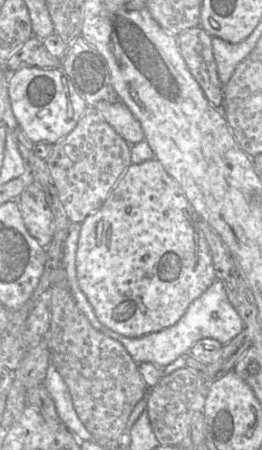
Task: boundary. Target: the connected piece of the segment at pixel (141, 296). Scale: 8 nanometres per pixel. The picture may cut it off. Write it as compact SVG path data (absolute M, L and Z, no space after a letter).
M156 158L139 164L131 163L100 209L88 215L81 223L76 252L76 278L97 319L112 331L130 338L158 332L174 325L184 315L189 305L206 291L216 279L209 246L198 226L198 215L186 198L179 183L165 171Z

